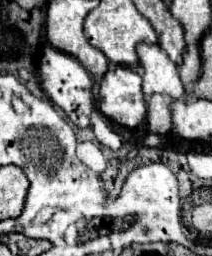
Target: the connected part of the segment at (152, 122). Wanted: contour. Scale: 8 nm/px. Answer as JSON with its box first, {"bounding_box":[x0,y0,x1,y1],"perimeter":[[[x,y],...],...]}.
{"bounding_box":[147,95,171,135],"perimeter":[[[149,95],[147,97],[147,127],[151,133],[165,135],[171,131],[171,111],[169,95]]]}

